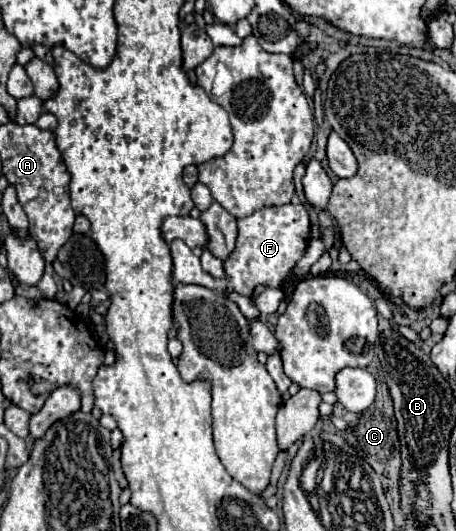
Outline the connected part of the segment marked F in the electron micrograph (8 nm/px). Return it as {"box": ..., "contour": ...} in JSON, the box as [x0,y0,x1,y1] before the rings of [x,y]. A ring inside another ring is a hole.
{"box":[169,203,311,297],"contour":[[[301,203],[271,205],[265,209],[257,209],[255,213],[239,219],[237,227],[239,227],[239,233],[237,233],[235,251],[223,261],[223,269],[225,269],[223,279],[217,279],[217,277],[205,273],[199,263],[199,257],[193,255],[191,249],[183,241],[179,241],[179,239],[171,241],[169,249],[171,249],[171,257],[173,257],[173,273],[171,273],[173,281],[203,285],[203,287],[213,289],[223,295],[239,293],[243,297],[251,297],[253,289],[257,285],[279,289],[291,277],[293,267],[305,255],[309,239],[311,239],[309,213]]]}

